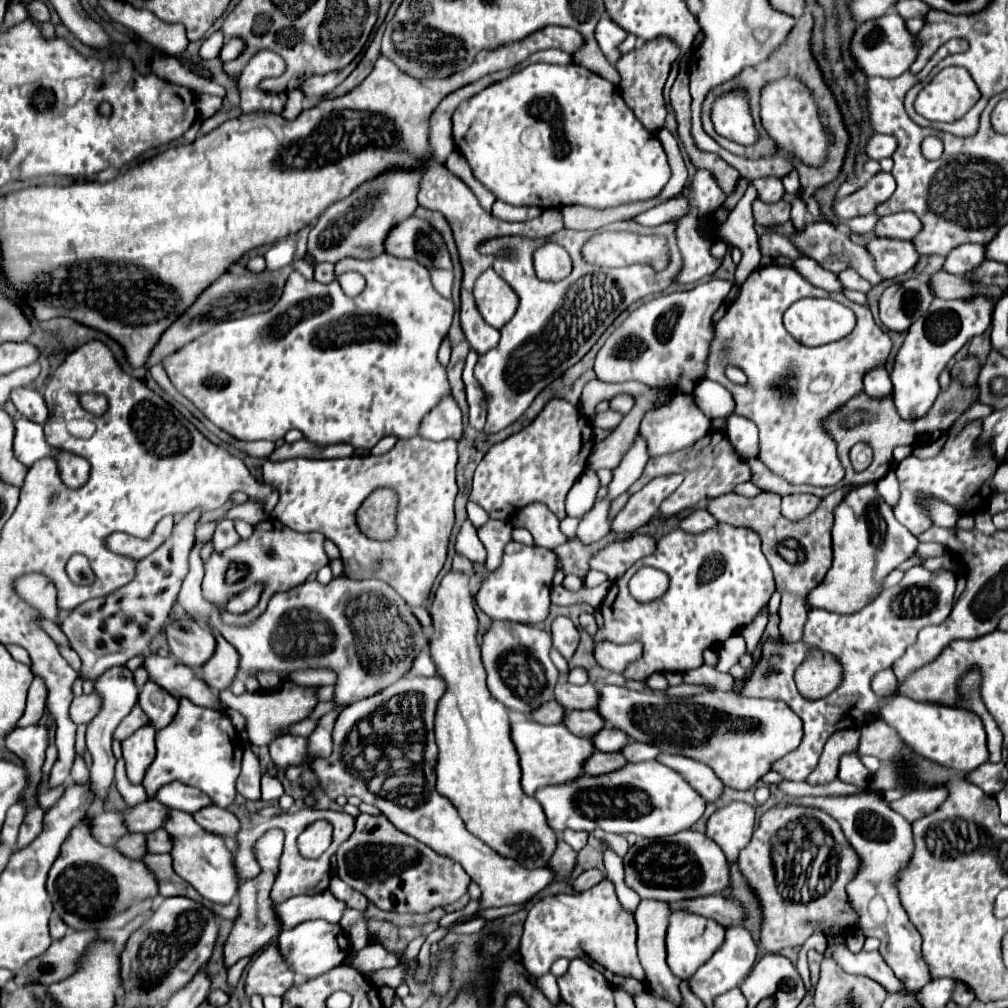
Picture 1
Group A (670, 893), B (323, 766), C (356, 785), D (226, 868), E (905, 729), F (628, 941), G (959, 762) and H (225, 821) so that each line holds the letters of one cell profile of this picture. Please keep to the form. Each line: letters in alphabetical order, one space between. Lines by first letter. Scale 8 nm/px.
A
B C
D
E G
F
H

